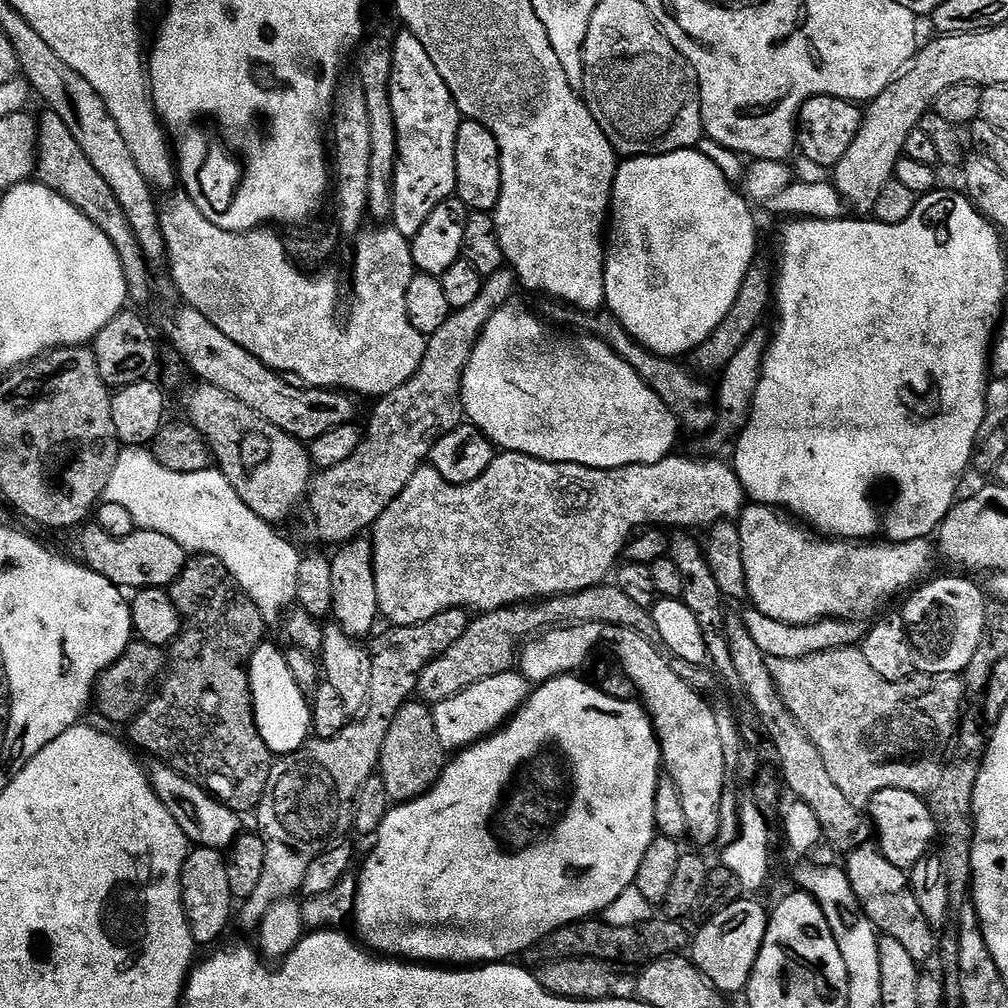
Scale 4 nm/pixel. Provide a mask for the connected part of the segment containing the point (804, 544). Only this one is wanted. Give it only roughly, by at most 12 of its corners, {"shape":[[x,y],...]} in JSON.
{"shape":[[745,503],[751,607],[860,622],[929,575],[927,539],[821,538]]}

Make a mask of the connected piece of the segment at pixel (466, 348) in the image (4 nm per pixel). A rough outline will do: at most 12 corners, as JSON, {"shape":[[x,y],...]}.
{"shape":[[511,271],[427,337],[346,462],[313,475],[314,539],[367,533],[465,423],[460,379]]}

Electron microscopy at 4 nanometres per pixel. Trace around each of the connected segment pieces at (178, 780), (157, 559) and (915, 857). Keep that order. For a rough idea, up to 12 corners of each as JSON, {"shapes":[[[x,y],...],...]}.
{"shapes":[[[163,762],[146,775],[193,845],[228,850],[241,813]],[[88,526],[83,563],[121,590],[167,589],[186,553],[166,534]],[[878,790],[866,805],[880,853],[910,870],[937,833],[925,797]]]}

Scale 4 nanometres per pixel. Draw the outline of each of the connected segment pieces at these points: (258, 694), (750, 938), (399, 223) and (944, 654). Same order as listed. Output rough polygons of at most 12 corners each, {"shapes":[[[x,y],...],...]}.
{"shapes":[[[281,649],[248,664],[252,712],[277,757],[308,743],[309,697]],[[741,898],[707,917],[690,959],[721,994],[743,993],[769,909]],[[411,32],[392,46],[390,224],[411,238],[456,190],[462,117]],[[929,579],[902,609],[914,669],[960,676],[988,617],[982,588]]]}

